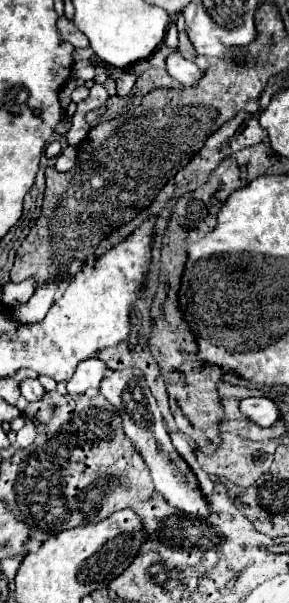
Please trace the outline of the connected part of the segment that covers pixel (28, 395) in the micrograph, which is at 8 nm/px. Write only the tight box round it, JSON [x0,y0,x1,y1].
[20,380,44,402]

